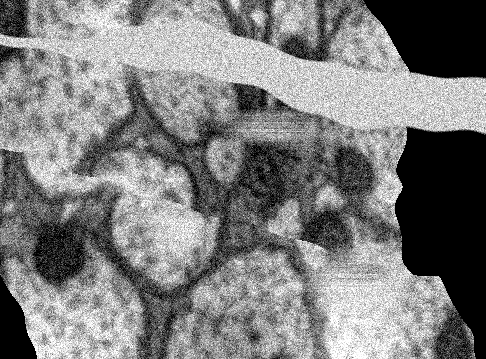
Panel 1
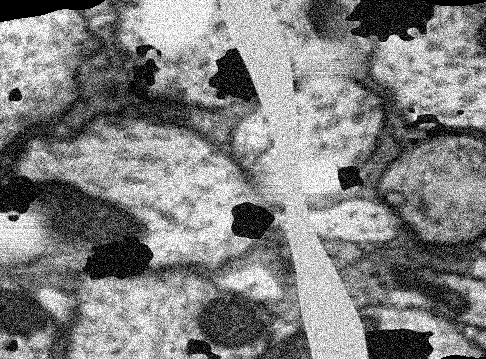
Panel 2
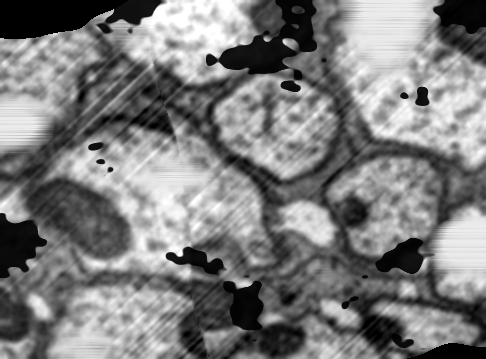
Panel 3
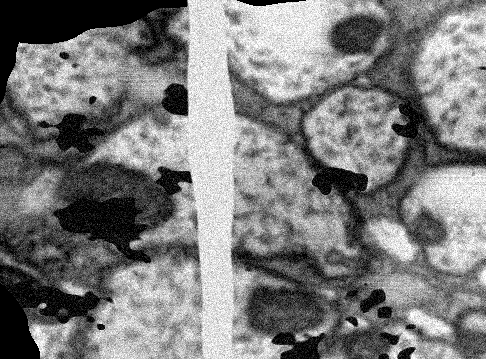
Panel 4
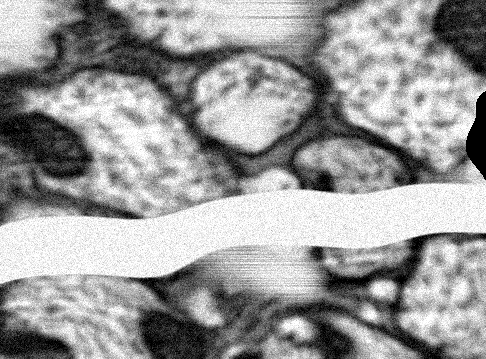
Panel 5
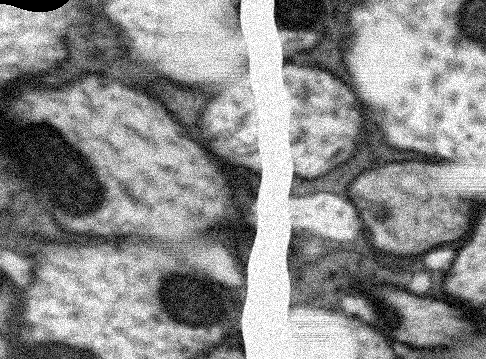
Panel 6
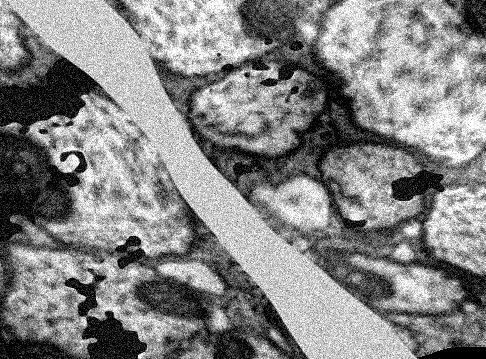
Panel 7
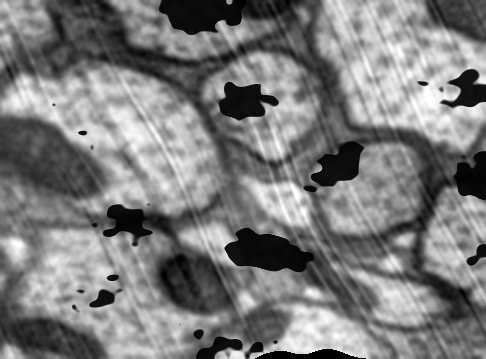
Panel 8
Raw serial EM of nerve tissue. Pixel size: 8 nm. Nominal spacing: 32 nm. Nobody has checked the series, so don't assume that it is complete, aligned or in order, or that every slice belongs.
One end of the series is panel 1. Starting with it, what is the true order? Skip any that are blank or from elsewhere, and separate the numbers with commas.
1, 7, 8, 2, 6, 5, 3, 4

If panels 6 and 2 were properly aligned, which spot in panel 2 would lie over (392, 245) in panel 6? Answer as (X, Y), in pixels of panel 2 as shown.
(443, 236)

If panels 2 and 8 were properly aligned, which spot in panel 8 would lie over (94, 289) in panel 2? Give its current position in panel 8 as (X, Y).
(63, 241)

